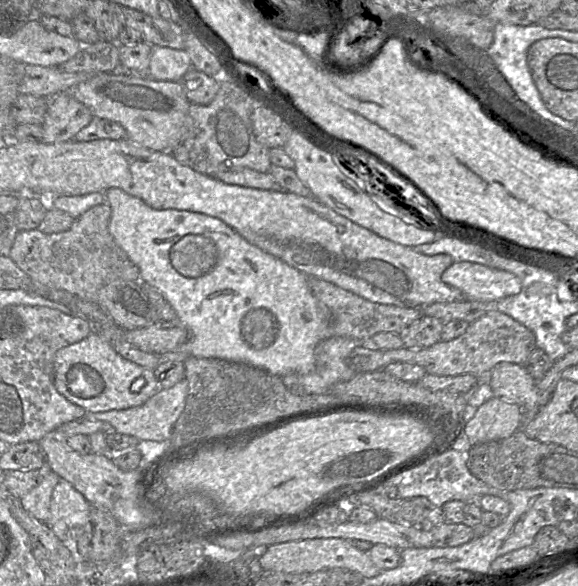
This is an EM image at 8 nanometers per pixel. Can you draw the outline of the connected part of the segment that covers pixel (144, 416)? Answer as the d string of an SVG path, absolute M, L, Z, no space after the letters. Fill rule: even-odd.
M183 378L173 387L160 390L141 406L106 412L87 412L80 419L107 422L115 432L134 436L140 441L165 441L170 439L173 425L184 410L187 394L188 382Z

